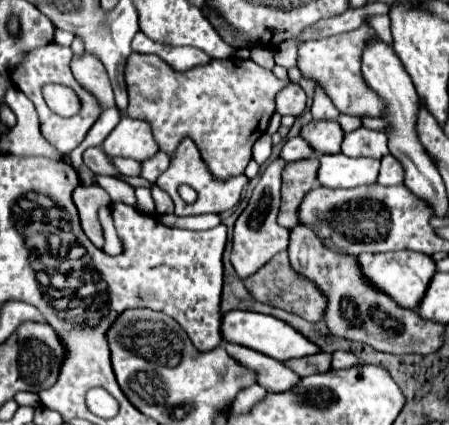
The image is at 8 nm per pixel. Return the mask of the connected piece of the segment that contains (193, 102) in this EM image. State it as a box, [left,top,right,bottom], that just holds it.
[127,53,289,179]

